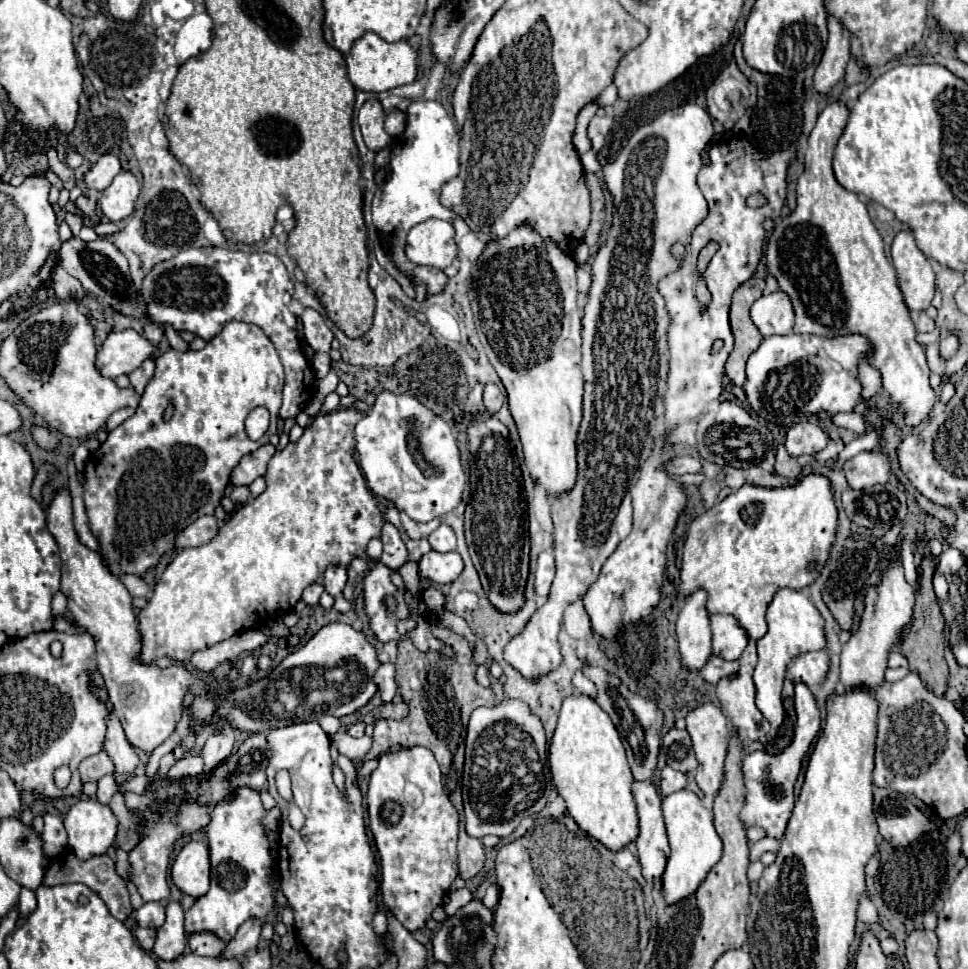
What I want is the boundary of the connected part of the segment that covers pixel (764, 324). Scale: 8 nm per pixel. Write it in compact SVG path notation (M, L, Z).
M778 290L756 300L750 318L764 338L772 334L790 334L794 326L794 308L790 298Z

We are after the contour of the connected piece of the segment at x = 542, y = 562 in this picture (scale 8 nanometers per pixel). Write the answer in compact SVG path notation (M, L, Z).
M550 550L540 552L538 556L538 566L536 566L536 576L534 576L534 588L538 596L546 596L550 592L550 584L554 580L554 556Z

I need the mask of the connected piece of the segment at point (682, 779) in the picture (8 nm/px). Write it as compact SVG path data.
M664 766L660 772L660 792L662 796L668 796L672 792L686 788L686 774L672 770L670 766Z

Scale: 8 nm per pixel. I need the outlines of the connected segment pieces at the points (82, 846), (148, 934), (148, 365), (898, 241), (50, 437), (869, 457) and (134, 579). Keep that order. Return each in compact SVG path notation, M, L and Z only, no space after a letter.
M78 800L64 816L68 850L80 860L102 856L114 844L118 820L98 800Z
M138 928L138 930L134 932L134 936L136 936L138 944L140 944L146 952L152 950L154 940L156 940L156 930L154 930L154 928Z
M148 358L148 360L142 362L142 366L140 366L138 370L134 370L134 372L128 376L132 388L134 388L138 394L142 394L144 388L146 388L146 384L148 384L148 380L152 378L152 374L154 374L154 360Z
M902 230L892 242L892 264L910 312L926 310L934 296L934 270L916 246L912 230Z
M32 424L30 432L32 432L34 442L36 442L38 448L42 448L42 450L56 450L56 448L60 446L60 440L58 440L56 432L54 432L52 428L48 428L46 424L44 424L44 426Z
M882 450L860 452L854 458L846 460L842 464L842 470L846 474L848 486L854 488L854 490L870 488L870 486L876 486L876 484L886 484L888 474L890 474L888 458Z
M126 574L126 576L120 576L120 580L122 580L122 584L128 588L128 592L132 596L146 596L150 592L150 586L148 586L148 582L142 576Z

